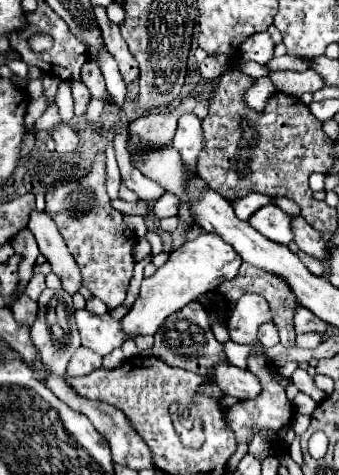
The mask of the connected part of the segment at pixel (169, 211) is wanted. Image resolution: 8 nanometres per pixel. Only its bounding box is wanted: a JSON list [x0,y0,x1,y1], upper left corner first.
[153,193,179,219]

